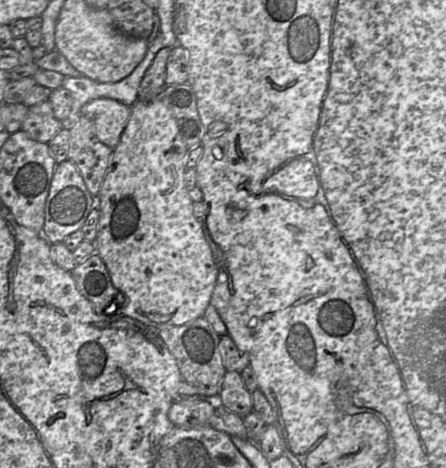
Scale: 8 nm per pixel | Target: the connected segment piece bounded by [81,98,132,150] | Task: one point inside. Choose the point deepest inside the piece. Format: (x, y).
(109, 116)

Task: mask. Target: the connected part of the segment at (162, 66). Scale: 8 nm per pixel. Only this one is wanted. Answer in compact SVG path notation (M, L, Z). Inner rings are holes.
M163 47L156 54L140 83L138 100L151 101L158 98L166 86L166 68L170 52L171 48Z

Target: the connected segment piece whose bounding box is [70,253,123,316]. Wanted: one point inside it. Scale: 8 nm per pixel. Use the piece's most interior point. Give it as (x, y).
(92, 278)

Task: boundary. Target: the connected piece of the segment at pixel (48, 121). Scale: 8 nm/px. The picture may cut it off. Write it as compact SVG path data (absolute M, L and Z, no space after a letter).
M47 100L29 107L21 130L38 142L49 143L62 128L62 122L56 118L52 105Z

